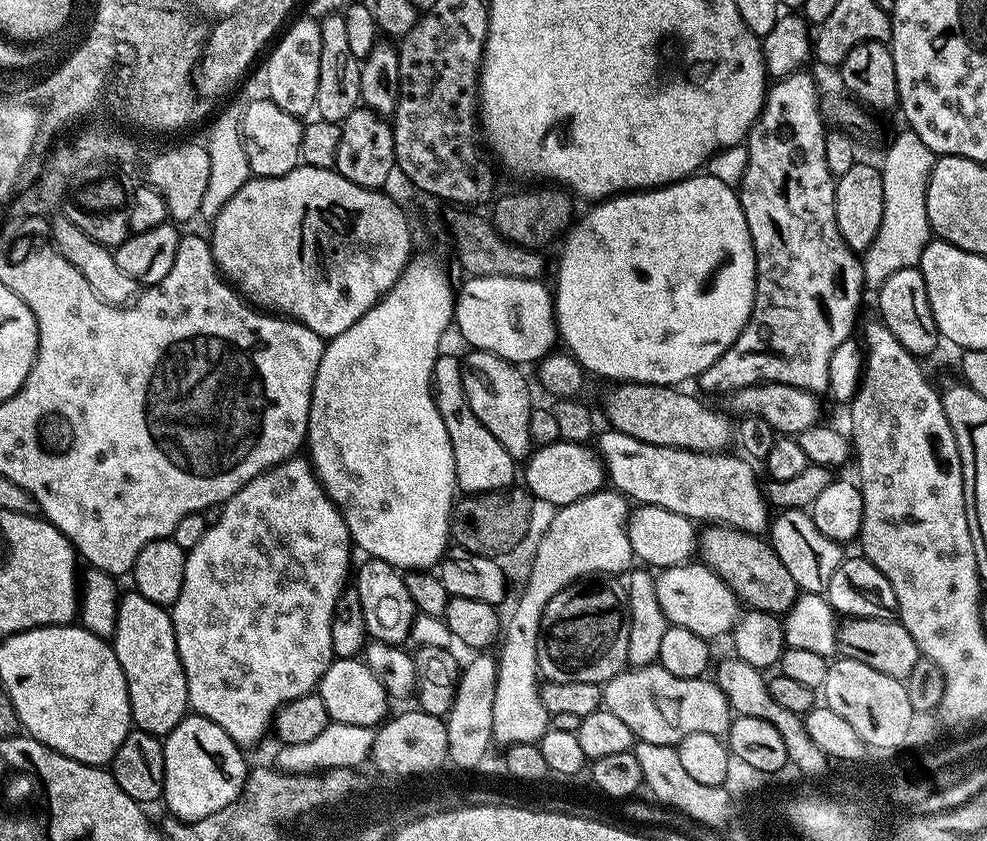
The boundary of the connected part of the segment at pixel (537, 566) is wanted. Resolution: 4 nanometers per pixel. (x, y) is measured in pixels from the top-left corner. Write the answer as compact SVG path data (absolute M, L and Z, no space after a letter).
M601 490L590 494L586 498L582 498L578 502L570 502L563 506L557 507L556 512L552 516L552 521L548 524L548 529L540 536L540 541L536 544L536 553L532 556L532 569L528 572L528 581L524 584L524 590L521 592L520 597L516 600L516 605L512 608L512 613L506 616L506 619L502 624L502 635L498 641L498 661L496 664L496 686L494 688L494 720L492 722L492 739L497 745L507 746L509 744L534 744L540 741L544 736L544 733L548 731L550 727L550 717L546 706L542 706L542 700L540 698L540 684L538 683L538 673L540 667L538 666L538 638L540 637L540 619L542 614L546 610L546 606L550 602L550 598L554 598L554 594L558 594L569 584L575 584L577 580L585 578L595 577L597 574L603 574L608 578L619 577L621 574L627 573L629 569L633 567L634 557L632 554L632 547L630 546L630 538L628 537L628 517L630 515L630 504L625 497L621 496L619 492L615 490Z

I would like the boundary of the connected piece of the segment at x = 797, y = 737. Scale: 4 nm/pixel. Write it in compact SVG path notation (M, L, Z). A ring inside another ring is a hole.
M735 658L724 660L720 665L715 665L716 673L714 679L726 694L728 705L732 708L736 716L749 716L750 718L762 718L782 734L782 742L786 742L786 754L789 765L797 768L804 776L820 776L824 772L824 763L829 763L830 758L818 746L814 746L814 740L806 734L804 721L801 716L794 714L790 710L785 710L779 702L774 702L774 698L768 693L768 681L765 673L759 668L750 666L750 662L742 662Z

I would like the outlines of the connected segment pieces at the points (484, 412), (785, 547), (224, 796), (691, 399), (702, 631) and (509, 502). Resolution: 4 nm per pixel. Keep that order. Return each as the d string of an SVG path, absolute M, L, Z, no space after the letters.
M465 351L461 364L462 390L473 417L494 434L507 454L516 462L527 461L534 445L530 434L530 418L534 407L528 380L521 369L508 360L489 352Z
M786 508L777 511L771 517L770 543L774 554L778 554L778 558L782 558L782 566L786 566L786 570L790 570L800 592L827 593L830 578L834 578L834 570L838 570L840 563L846 559L846 552L841 544L837 540L826 538L826 534L822 534L822 530L818 530L818 526L814 526L811 515L803 508Z
M189 714L185 716L170 734L163 737L164 746L164 794L163 803L168 803L171 815L178 820L201 820L210 814L218 814L223 808L228 808L240 797L240 791L248 780L250 764L244 761L241 745L234 743L230 734L222 730L210 718Z
M616 382L611 385L612 393L604 400L604 412L608 415L611 431L630 434L630 438L638 438L638 442L650 442L654 446L670 446L691 452L724 452L727 444L733 443L734 424L720 412L707 408L699 395L691 396L688 392L680 392L679 387L667 384L629 384Z
M699 562L662 568L655 573L658 606L666 614L669 625L677 624L705 638L727 637L742 615L742 605L737 596L726 586L724 579Z
M511 486L503 491L483 492L475 499L468 498L464 512L457 511L454 516L454 532L458 537L465 536L468 551L479 556L504 558L528 536L532 528L532 504L534 497L527 487Z

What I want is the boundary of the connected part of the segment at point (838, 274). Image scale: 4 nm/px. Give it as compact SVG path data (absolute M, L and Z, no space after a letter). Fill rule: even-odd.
M808 70L792 72L788 76L781 76L769 87L764 97L764 108L760 116L753 122L752 129L748 132L746 143L748 145L748 165L746 174L742 174L742 182L738 185L740 205L746 214L746 226L750 230L750 238L756 255L756 293L752 303L752 313L746 322L746 326L738 334L736 341L723 352L713 364L706 366L706 370L698 377L699 391L725 392L731 394L737 388L745 388L751 384L785 384L786 386L798 386L807 392L824 394L828 392L830 382L830 358L834 350L842 346L842 342L853 339L856 328L856 315L860 312L860 299L866 293L864 282L864 265L861 257L846 246L842 234L838 230L838 222L834 214L834 194L836 193L836 180L830 174L826 166L826 138L824 133L824 116L820 113L820 92L816 89L816 80L808 73Z

